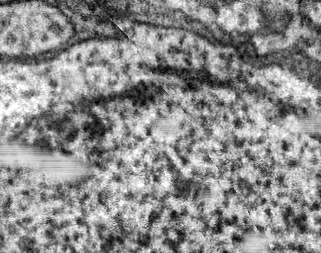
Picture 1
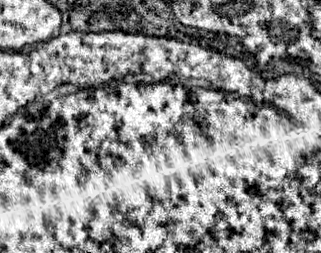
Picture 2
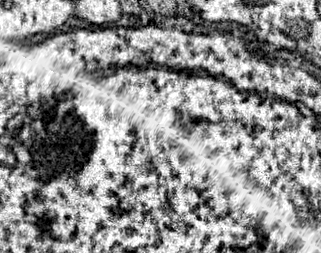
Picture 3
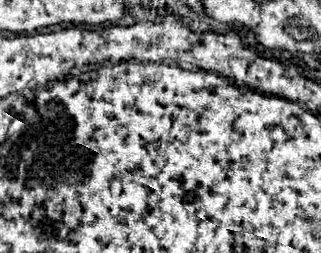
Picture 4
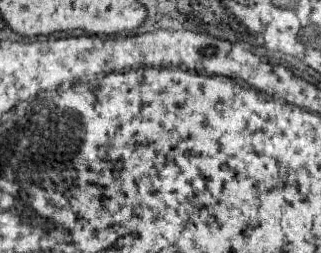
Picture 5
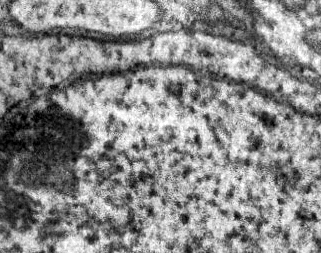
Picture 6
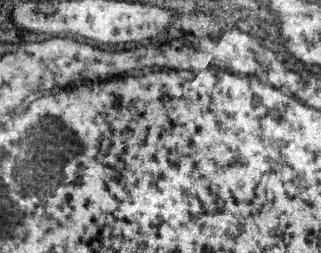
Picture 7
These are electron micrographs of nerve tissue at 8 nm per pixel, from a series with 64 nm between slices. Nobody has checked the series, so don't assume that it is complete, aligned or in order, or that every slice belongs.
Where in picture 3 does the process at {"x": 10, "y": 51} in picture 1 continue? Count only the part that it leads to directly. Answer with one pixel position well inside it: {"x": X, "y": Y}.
{"x": 14, "y": 8}

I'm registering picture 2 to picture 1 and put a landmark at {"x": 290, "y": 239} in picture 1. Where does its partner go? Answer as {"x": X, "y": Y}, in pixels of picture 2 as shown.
{"x": 305, "y": 247}

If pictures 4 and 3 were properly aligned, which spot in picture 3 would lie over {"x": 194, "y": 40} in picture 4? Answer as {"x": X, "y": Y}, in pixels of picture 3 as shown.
{"x": 199, "y": 43}

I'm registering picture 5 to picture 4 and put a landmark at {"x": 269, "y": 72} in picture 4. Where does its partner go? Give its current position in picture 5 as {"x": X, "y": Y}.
{"x": 280, "y": 79}

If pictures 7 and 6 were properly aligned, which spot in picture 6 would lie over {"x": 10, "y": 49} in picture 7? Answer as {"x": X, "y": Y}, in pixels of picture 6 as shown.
{"x": 17, "y": 42}

